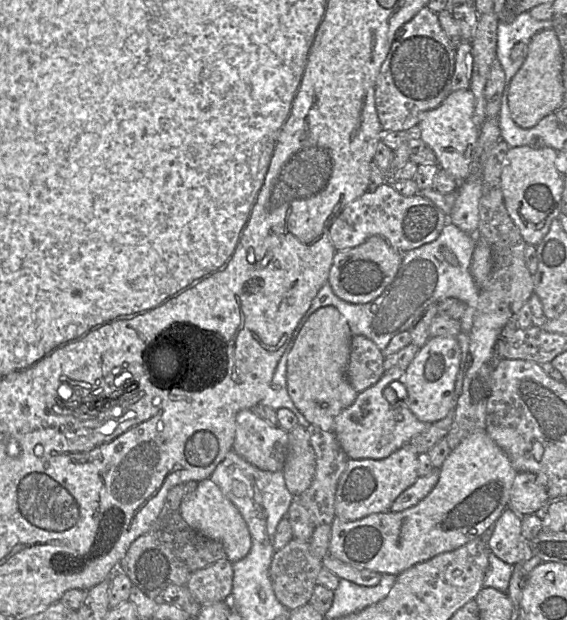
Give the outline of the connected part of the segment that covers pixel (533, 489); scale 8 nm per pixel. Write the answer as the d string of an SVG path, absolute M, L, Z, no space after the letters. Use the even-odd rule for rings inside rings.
M517 473L512 488L508 508L520 516L534 514L550 502L546 488L536 474Z

